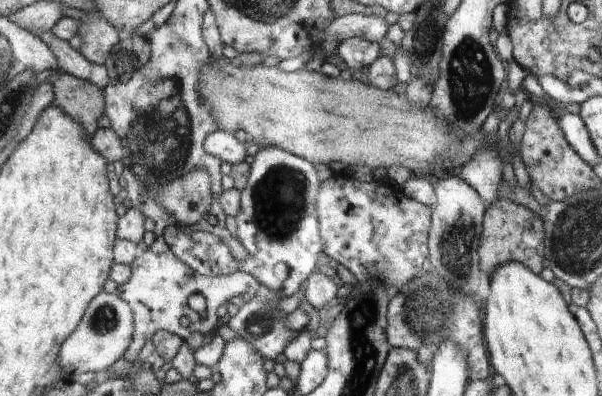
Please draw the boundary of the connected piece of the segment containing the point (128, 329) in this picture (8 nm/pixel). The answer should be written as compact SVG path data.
M103 292L91 303L87 311L87 317L83 324L71 335L70 339L62 348L60 358L62 367L66 371L68 379L72 375L81 375L89 371L104 371L112 367L113 364L124 357L129 351L135 331L135 320L133 309L121 297L116 294Z

